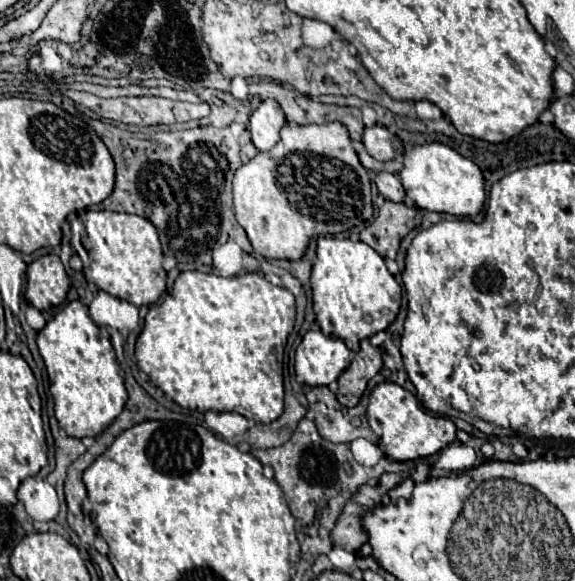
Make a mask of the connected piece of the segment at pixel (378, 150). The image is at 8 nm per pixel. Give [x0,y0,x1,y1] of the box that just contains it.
[362,125,404,161]

